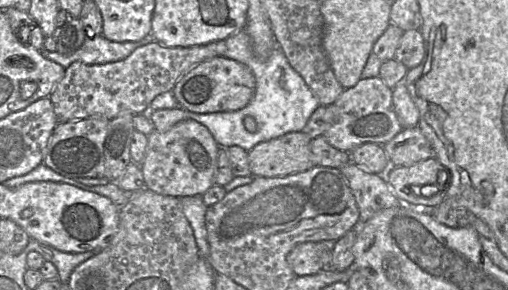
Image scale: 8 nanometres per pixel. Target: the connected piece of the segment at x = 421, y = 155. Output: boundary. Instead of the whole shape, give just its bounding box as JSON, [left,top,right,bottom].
[383,127,435,167]

